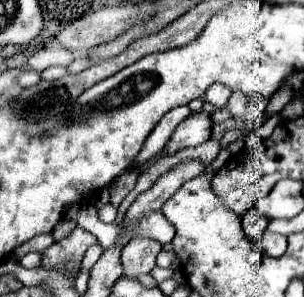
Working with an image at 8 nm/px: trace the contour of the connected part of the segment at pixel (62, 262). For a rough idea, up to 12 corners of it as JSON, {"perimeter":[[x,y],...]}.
{"perimeter":[[75,228],[51,244],[41,268],[67,270],[71,278],[81,268],[87,248],[99,244],[93,234]]}

